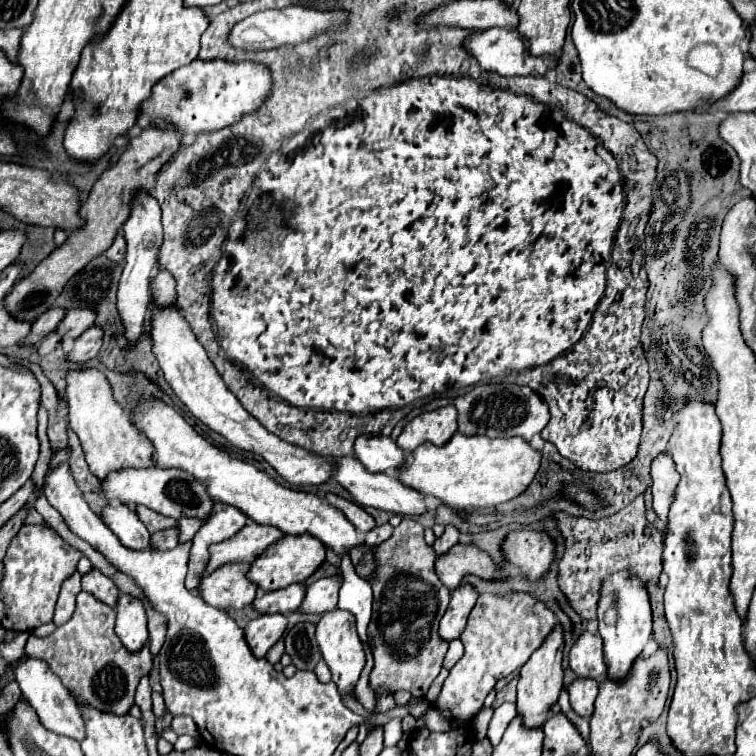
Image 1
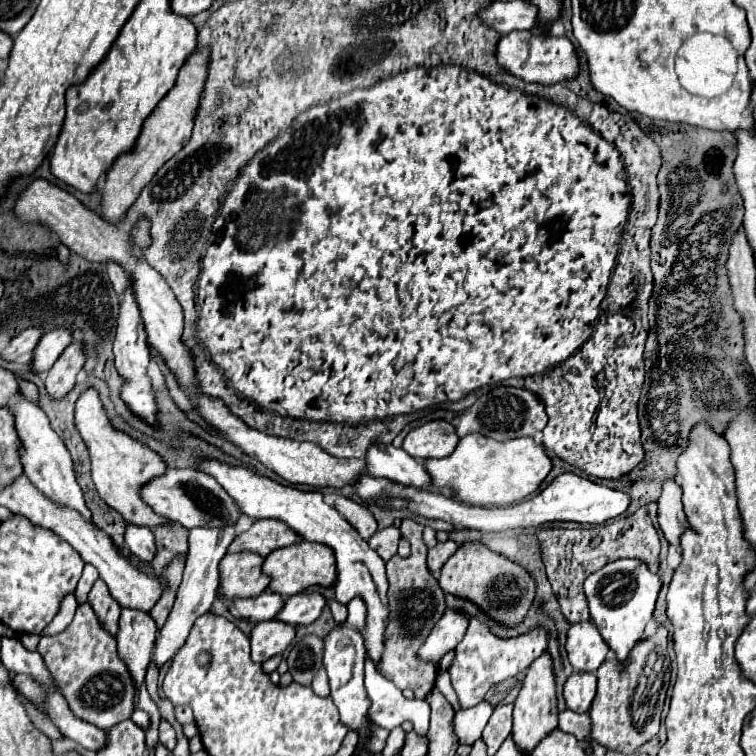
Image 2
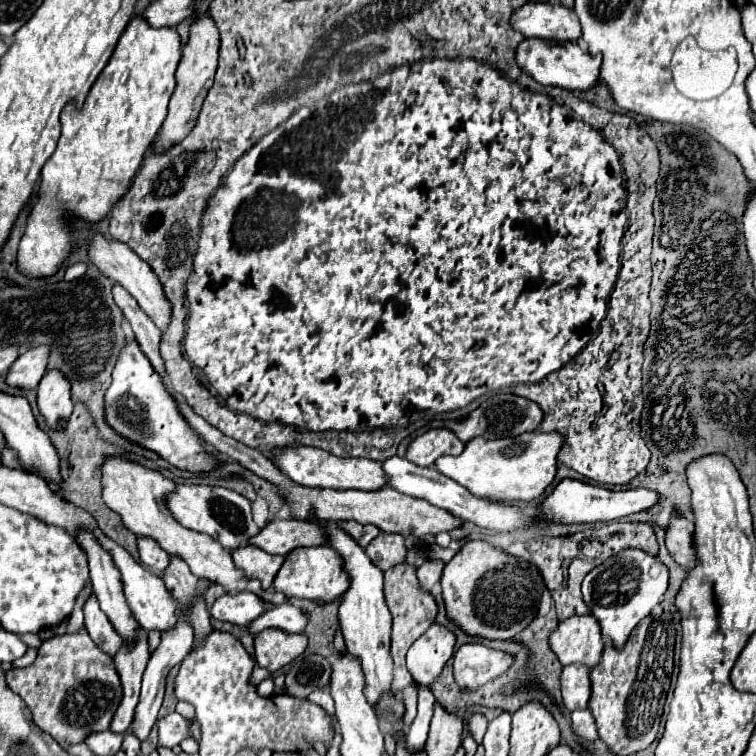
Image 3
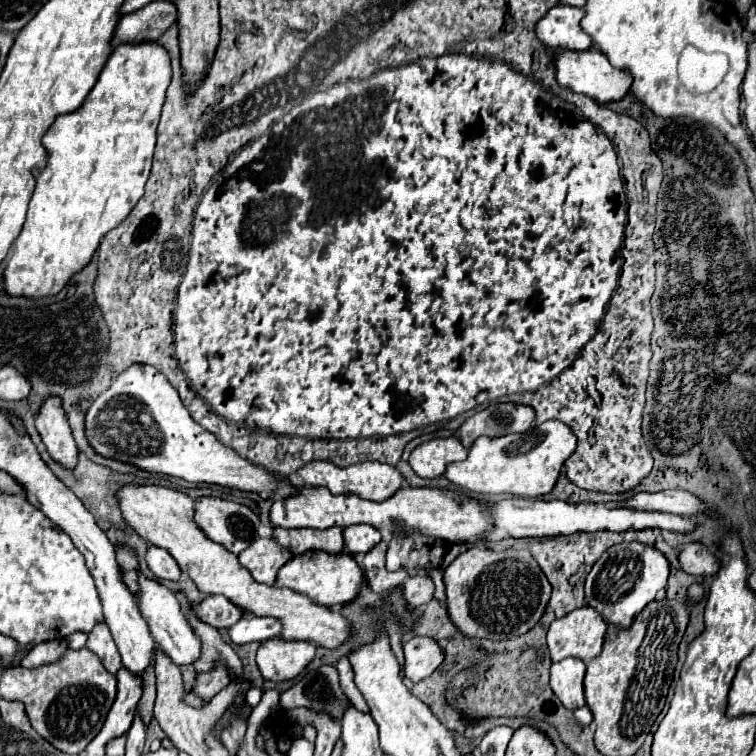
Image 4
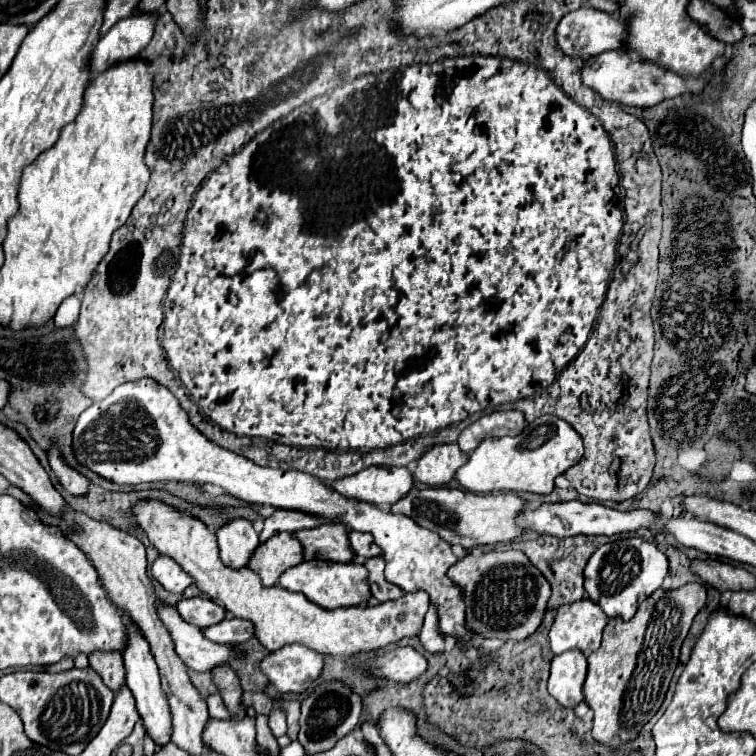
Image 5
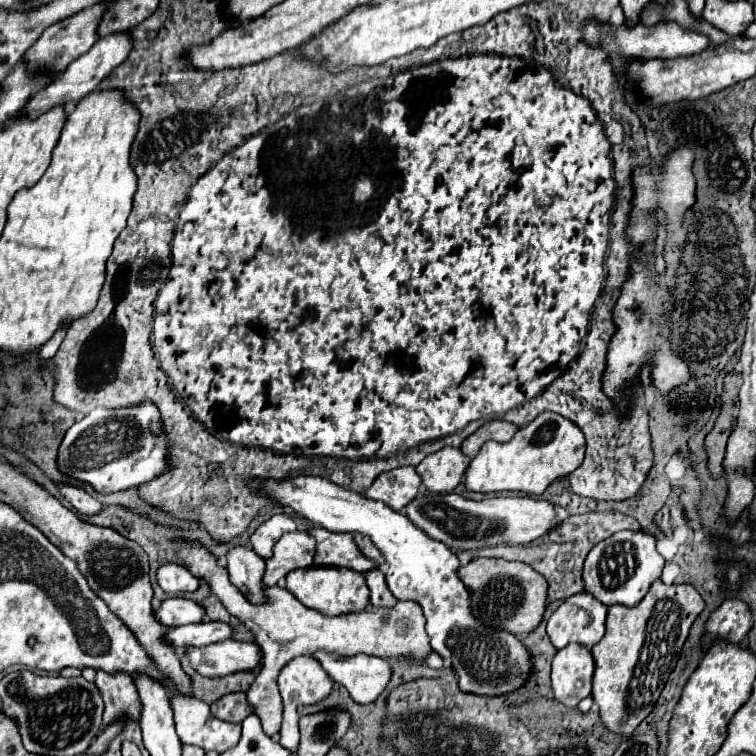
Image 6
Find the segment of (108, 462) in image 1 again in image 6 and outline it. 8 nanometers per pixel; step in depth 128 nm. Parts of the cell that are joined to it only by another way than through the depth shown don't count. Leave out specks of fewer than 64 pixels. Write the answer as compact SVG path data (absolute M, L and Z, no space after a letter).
M176 540L174 544L178 548L178 556L186 562L186 568L194 576L204 578L210 584L212 592L216 592L226 610L232 612L232 616L236 616L250 632L254 632L256 642L264 652L262 670L254 680L254 684L250 686L250 690L246 692L246 700L248 706L252 708L252 714L260 718L262 728L268 736L280 732L282 700L278 694L276 678L284 668L284 664L288 664L292 658L312 654L316 650L328 650L328 652L338 652L342 656L370 654L378 658L394 658L394 660L404 658L410 662L424 664L428 654L432 652L428 634L424 630L424 614L420 612L418 604L398 602L394 608L370 608L356 614L342 614L332 618L306 608L288 590L274 586L266 588L268 604L254 606L248 604L248 600L244 600L244 596L236 586L232 586L228 572L222 566L218 566L216 558L206 548L202 548L196 542L182 542L182 540Z

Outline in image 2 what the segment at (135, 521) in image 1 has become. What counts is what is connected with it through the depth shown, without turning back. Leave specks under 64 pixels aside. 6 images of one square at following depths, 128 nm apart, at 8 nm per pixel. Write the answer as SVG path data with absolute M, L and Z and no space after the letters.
M130 526L126 528L126 548L132 552L134 558L140 562L152 562L156 556L156 538L150 528L144 526Z

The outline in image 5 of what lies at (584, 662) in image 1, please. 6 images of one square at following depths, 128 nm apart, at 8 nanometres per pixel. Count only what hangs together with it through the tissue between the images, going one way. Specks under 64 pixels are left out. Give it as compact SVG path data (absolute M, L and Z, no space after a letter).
M588 598L560 606L550 628L552 652L562 654L576 648L584 654L590 654L600 646L606 622L608 616L602 612L602 608L598 608L598 604L592 604Z

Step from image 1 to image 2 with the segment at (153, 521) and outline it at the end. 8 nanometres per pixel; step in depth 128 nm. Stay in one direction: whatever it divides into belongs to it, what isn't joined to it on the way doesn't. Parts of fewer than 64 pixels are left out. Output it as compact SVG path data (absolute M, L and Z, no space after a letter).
M180 524L164 526L164 528L152 528L156 540L158 540L158 554L154 564L154 574L162 576L168 564L176 556L186 556L188 554L188 530L180 528Z

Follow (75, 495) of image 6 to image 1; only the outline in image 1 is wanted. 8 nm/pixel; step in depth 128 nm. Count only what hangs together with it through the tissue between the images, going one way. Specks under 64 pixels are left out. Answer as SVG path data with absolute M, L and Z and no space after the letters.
M90 326L82 336L78 336L74 348L66 354L66 360L68 362L88 362L92 360L98 350L102 346L102 328L100 326Z

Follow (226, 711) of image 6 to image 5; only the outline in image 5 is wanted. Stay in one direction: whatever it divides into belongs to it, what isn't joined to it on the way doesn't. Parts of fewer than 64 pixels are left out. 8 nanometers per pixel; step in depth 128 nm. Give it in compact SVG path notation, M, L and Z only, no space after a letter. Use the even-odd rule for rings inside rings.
M244 692L242 694L242 706L244 708L254 708L256 714L264 714L268 716L268 712L272 710L272 702L264 692ZM212 694L212 696L208 696L206 704L208 704L208 712L210 712L210 716L212 716L212 718L228 720L228 718L232 716L230 712L226 712L226 706L224 706L224 702L222 702L222 698L220 698L218 694Z

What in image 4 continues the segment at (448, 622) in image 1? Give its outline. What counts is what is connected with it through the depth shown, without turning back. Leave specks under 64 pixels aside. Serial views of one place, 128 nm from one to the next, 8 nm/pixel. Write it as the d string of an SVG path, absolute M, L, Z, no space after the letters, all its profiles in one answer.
M414 636L404 642L404 676L412 682L428 678L444 660L444 652L436 640Z

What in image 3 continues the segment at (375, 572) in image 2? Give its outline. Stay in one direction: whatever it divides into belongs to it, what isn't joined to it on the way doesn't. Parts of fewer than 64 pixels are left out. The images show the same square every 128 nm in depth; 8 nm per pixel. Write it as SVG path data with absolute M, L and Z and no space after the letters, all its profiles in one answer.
M322 524L322 526L326 528L328 544L340 552L340 556L344 558L344 570L350 574L350 588L342 596L338 614L340 614L340 626L342 626L346 650L348 650L348 654L352 654L354 658L360 660L360 666L362 666L362 672L366 678L364 696L372 706L376 706L384 694L402 698L402 692L396 692L392 688L392 668L394 668L392 656L390 656L392 616L388 612L388 606L384 604L384 592L382 592L384 574L380 572L380 568L376 568L368 560L366 552L346 532L340 532L340 528L336 530L334 526L328 526L328 524Z

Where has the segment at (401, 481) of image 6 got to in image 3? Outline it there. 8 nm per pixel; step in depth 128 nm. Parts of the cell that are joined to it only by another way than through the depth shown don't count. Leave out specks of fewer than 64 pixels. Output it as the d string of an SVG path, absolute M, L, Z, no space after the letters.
M298 446L298 448L284 448L284 452L276 452L272 460L274 464L278 464L278 468L284 474L288 474L290 480L294 480L300 486L308 486L308 488L380 490L388 484L388 476L382 468L382 462L374 462L368 458L336 458L326 450Z

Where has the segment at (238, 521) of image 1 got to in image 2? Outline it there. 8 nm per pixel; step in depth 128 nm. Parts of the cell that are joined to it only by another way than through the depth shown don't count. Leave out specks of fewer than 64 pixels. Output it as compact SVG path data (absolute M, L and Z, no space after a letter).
M234 526L232 528L192 528L188 534L188 560L186 560L186 568L184 568L184 580L178 588L176 594L176 602L174 608L168 614L168 620L164 624L164 628L158 632L156 638L156 650L154 650L154 664L160 670L164 664L168 664L174 654L186 644L186 638L192 630L192 624L196 622L198 616L206 614L210 604L216 598L216 590L218 590L218 564L224 558L230 542L234 540Z

